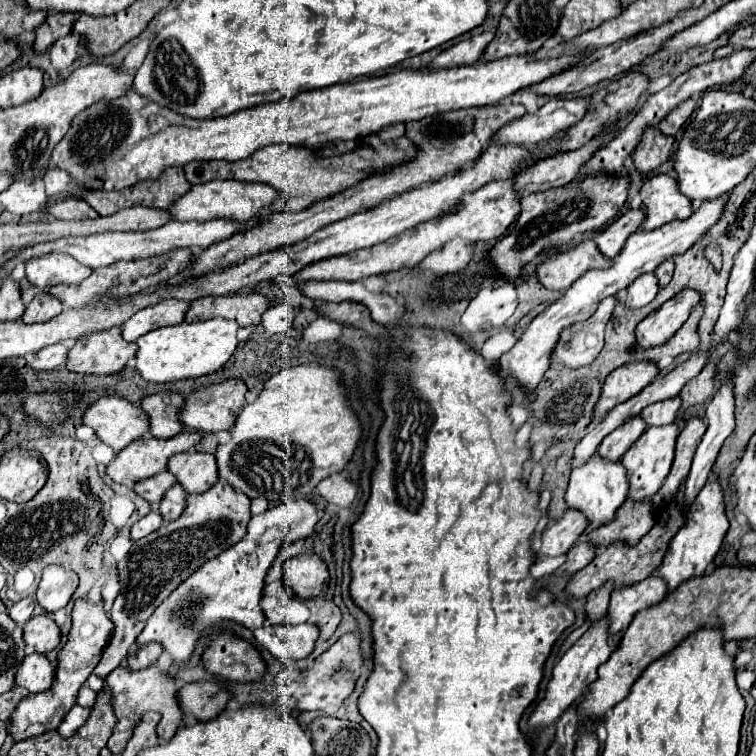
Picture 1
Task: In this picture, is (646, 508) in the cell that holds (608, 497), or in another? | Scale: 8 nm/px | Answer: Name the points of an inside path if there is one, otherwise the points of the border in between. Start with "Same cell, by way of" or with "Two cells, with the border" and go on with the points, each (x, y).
Two cells, with the border (589, 530), (598, 528), (613, 520), (621, 504), (624, 504), (628, 497)

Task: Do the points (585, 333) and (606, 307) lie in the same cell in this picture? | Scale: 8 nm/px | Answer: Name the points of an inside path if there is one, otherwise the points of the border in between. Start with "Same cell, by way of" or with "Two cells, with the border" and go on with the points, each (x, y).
Same cell, by way of (594, 320)

